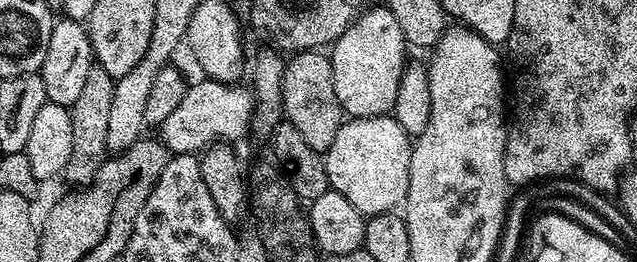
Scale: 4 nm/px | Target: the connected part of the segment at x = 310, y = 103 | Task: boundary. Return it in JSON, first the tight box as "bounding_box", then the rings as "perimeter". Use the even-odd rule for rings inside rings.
{"bounding_box":[282,51,343,152],"perimeter":[[[298,51],[284,64],[282,69],[282,108],[284,118],[295,129],[299,129],[303,141],[311,145],[313,151],[325,152],[335,141],[343,122],[343,112],[339,97],[335,97],[333,70],[329,55],[316,51]]]}

